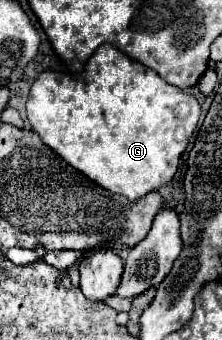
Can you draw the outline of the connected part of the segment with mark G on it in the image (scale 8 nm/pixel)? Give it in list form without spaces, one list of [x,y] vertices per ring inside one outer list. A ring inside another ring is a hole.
[[[112,44],[100,46],[86,62],[82,72],[44,70],[30,86],[26,102],[26,120],[32,130],[78,172],[98,182],[102,188],[138,200],[152,190],[168,184],[176,170],[180,154],[186,150],[200,118],[200,104],[190,92],[164,82],[154,70],[132,62]]]

